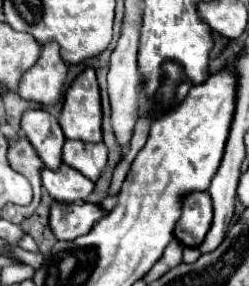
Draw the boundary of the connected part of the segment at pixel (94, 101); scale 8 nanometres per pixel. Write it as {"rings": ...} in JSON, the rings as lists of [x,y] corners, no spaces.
{"rings":[[[85,68],[67,88],[59,124],[71,140],[101,142],[101,100],[93,68]]]}

